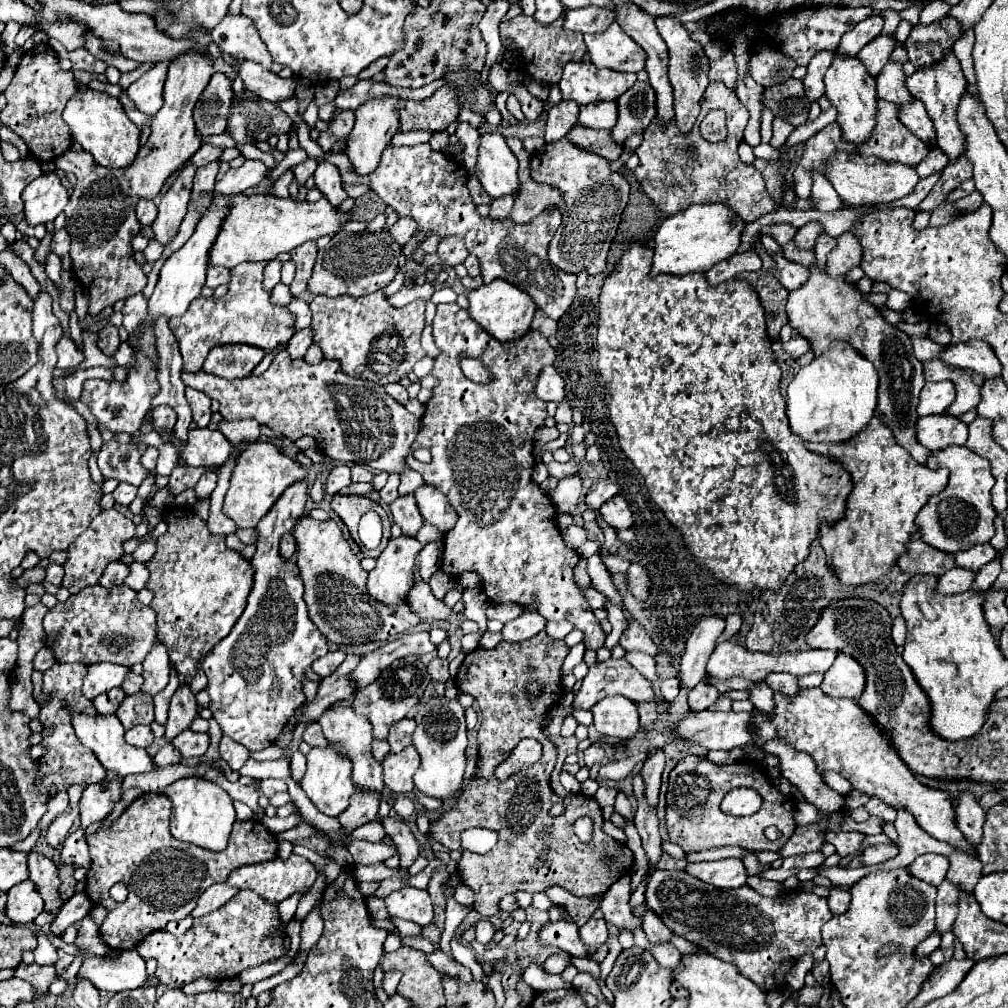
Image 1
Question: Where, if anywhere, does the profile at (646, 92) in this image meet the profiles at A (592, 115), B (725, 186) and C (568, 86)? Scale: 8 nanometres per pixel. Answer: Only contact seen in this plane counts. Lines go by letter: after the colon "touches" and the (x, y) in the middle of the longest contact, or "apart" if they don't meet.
A: touches (617, 114)
B: touches (648, 124)
C: touches (626, 90)

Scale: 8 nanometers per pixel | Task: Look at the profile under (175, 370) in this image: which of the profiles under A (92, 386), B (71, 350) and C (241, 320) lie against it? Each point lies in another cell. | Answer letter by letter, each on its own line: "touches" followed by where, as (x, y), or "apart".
A: touches (160, 386)
B: apart
C: touches (177, 344)

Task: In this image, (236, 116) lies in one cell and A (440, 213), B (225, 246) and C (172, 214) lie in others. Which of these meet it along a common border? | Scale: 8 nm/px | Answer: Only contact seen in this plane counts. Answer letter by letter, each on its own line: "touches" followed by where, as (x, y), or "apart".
A: touches (286, 113)
B: apart
C: apart

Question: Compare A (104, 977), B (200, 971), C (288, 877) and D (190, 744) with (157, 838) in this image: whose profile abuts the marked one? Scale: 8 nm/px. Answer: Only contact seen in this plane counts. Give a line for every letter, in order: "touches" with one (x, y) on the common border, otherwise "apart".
A: touches (127, 949)
B: touches (148, 934)
C: touches (249, 864)
D: apart

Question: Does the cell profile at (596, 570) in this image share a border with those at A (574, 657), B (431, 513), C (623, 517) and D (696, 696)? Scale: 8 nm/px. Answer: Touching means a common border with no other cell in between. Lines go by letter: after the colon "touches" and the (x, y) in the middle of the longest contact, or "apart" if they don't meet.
A: apart
B: apart
C: apart
D: apart

